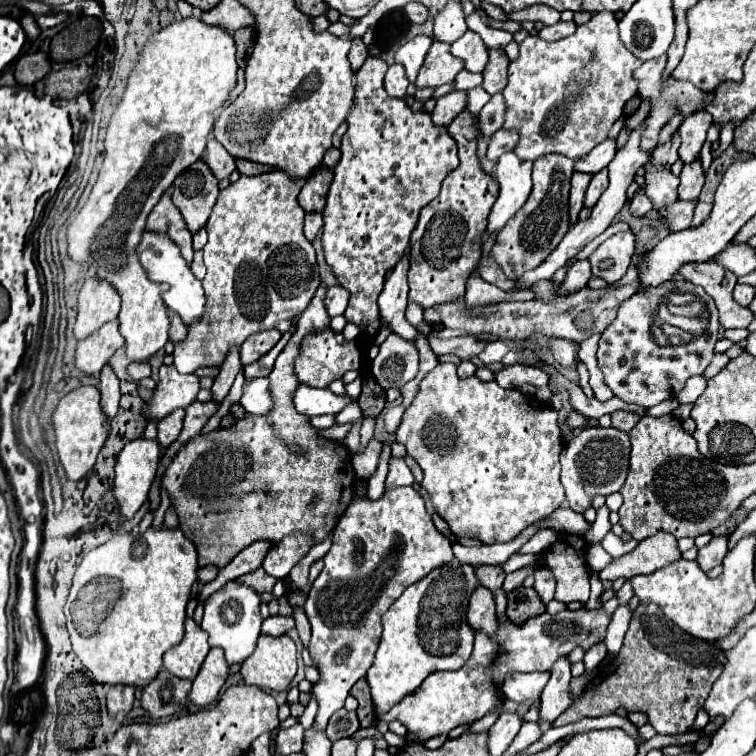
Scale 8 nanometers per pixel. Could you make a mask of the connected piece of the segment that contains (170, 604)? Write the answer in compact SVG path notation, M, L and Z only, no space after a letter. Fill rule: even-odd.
M181 526L149 528L145 534L117 532L105 544L91 550L79 564L73 588L65 604L67 630L71 634L73 650L91 672L93 680L103 684L133 684L137 688L147 686L163 666L163 654L179 644L185 634L185 608L189 592L197 582L197 548L181 532Z

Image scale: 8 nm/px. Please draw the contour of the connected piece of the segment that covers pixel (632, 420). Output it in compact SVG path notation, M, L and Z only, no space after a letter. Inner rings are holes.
M615 410L611 414L611 420L613 420L615 428L621 428L621 430L629 432L639 422L639 416L633 414L633 412L627 412L627 410Z

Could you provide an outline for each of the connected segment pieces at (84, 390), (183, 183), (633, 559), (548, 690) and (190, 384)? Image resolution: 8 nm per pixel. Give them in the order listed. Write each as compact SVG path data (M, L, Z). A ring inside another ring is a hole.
M81 386L61 398L53 414L53 424L57 432L57 454L71 480L81 480L87 472L93 470L97 454L109 436L109 420L105 420L105 412L99 400L101 394L95 386Z
M197 160L195 164L191 164L173 182L173 204L181 210L193 234L207 224L217 196L217 178L213 176L205 160Z
M659 532L651 538L639 542L639 546L613 560L605 570L599 572L601 580L617 580L621 576L631 578L637 574L651 574L655 570L665 568L665 564L677 562L681 558L681 550L677 546L677 538L667 532Z
M567 656L557 660L551 668L551 680L547 682L543 694L541 694L541 708L539 718L547 722L555 722L561 712L565 712L571 706L571 694L569 694L569 680L571 680L571 662Z
M173 364L161 366L161 380L155 388L155 396L147 402L145 414L151 420L161 420L177 408L187 408L199 394L199 376L179 374Z

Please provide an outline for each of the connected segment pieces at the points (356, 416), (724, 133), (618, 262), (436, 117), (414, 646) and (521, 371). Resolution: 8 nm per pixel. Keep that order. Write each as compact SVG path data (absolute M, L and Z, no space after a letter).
M357 402L349 404L347 408L343 408L339 414L337 414L337 424L345 424L345 422L357 422L357 420L363 420L363 412L359 408Z
M727 122L723 128L721 128L721 134L719 134L719 147L712 151L713 159L717 158L724 150L731 146L733 142L733 130L735 130L735 124L733 122Z
M617 232L609 240L605 240L591 256L593 276L603 278L605 282L613 284L623 278L631 264L631 256L635 250L635 236L633 232Z
M453 90L437 100L437 106L433 110L433 122L435 124L449 124L465 108L467 108L467 92Z
M453 560L433 570L417 584L411 584L389 608L389 612L385 612L381 644L375 654L375 662L367 672L375 720L377 714L387 712L393 704L413 692L429 674L437 670L457 670L469 660L473 648L473 628L469 628L465 612L469 596L477 584L473 566Z
M515 364L505 366L495 374L495 382L507 390L519 390L523 384L533 384L537 388L547 386L549 376L543 370L537 370L533 366L521 366Z

